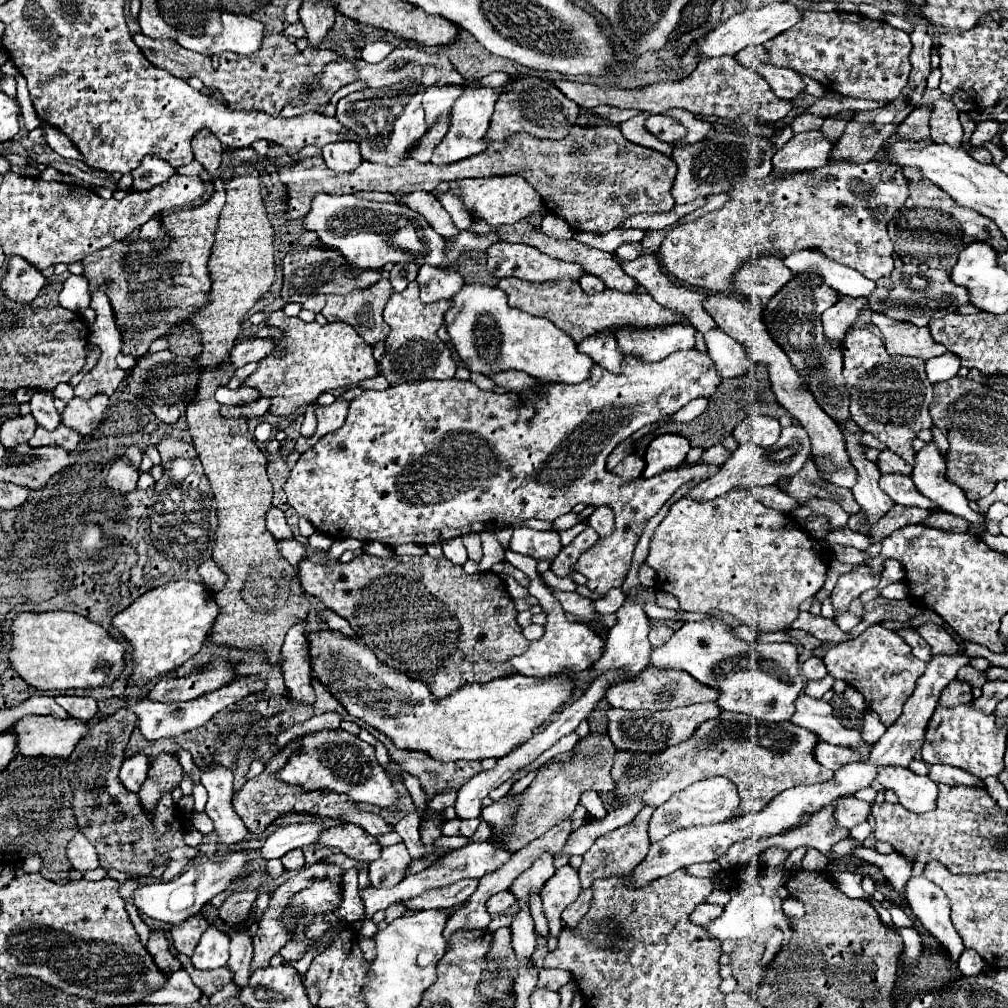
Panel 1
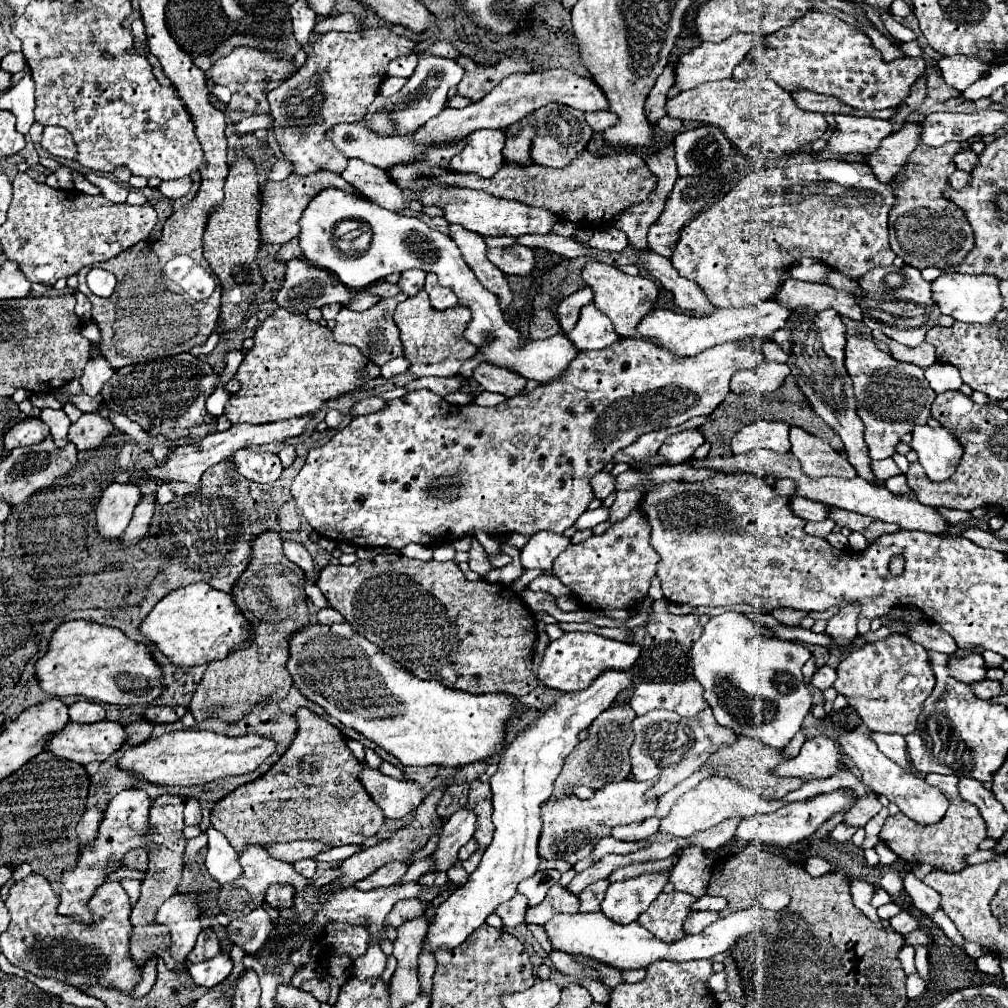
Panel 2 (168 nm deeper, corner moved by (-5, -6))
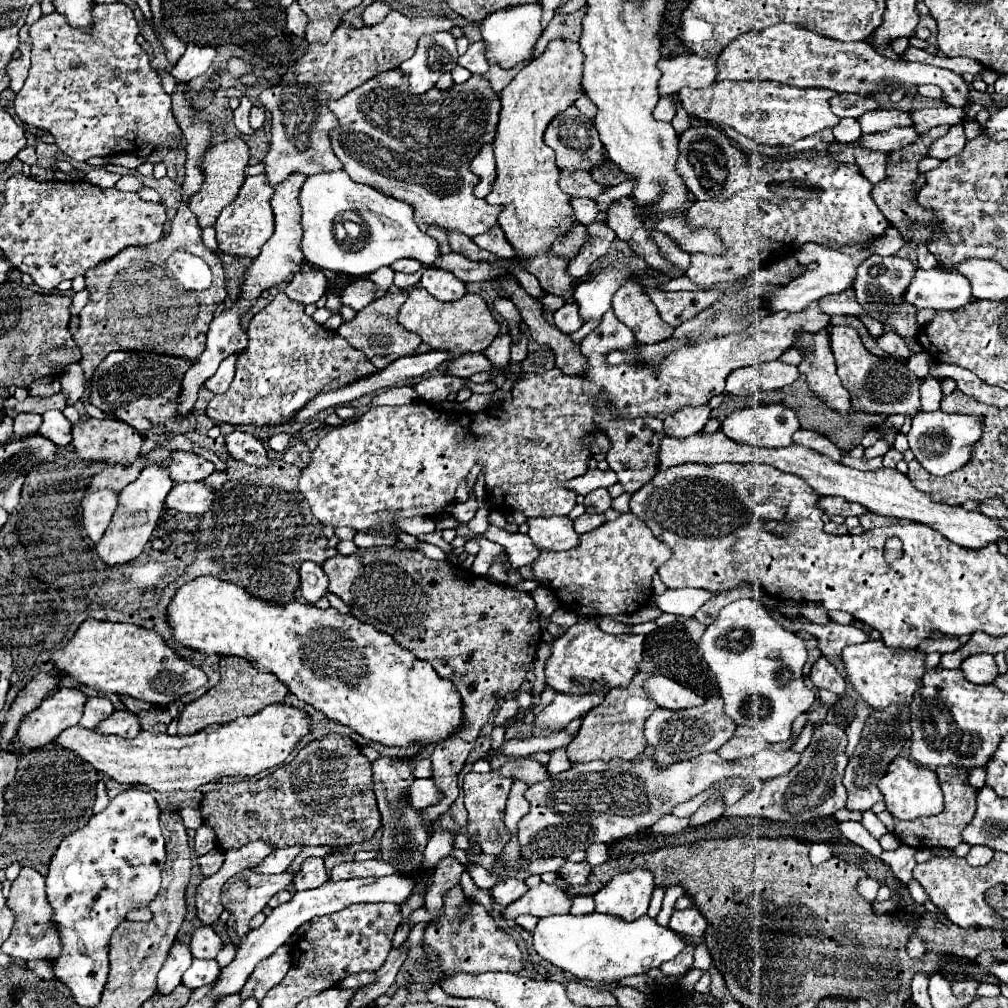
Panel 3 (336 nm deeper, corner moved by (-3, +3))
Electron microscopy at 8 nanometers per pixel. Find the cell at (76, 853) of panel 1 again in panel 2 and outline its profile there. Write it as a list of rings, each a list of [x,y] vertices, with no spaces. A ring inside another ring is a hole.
[[[89,807],[89,809],[83,813],[83,819],[81,819],[79,825],[77,825],[77,835],[79,835],[79,843],[81,843],[81,845],[91,845],[91,841],[95,841],[99,823],[101,823],[99,811],[93,809],[93,807]]]

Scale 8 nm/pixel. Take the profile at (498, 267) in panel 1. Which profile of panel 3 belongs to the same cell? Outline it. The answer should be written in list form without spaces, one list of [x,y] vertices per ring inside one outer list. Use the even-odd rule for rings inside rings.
[[[499,226],[489,228],[489,230],[483,232],[481,236],[475,236],[473,242],[475,242],[479,248],[489,250],[489,252],[501,256],[501,258],[513,258],[513,256],[515,256],[511,244],[507,242],[507,238],[505,238],[505,234],[503,234],[503,230],[501,230]]]

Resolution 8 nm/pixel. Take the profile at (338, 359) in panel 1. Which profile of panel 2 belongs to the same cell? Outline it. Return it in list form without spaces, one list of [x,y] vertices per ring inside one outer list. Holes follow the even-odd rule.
[[[279,307],[255,329],[253,339],[255,345],[235,373],[241,389],[225,405],[225,415],[233,425],[305,417],[319,411],[325,401],[355,391],[379,377],[379,367],[367,361],[359,349],[339,345],[333,331],[309,321],[303,313],[297,315]]]

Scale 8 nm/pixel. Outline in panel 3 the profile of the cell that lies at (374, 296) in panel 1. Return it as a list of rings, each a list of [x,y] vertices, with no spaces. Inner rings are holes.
[[[397,292],[397,294],[387,294],[375,302],[371,302],[367,308],[363,308],[361,312],[357,312],[357,316],[347,322],[347,324],[341,324],[337,334],[343,336],[351,346],[355,346],[357,350],[361,350],[375,366],[377,370],[383,370],[387,368],[393,360],[397,358],[403,358],[403,356],[415,356],[417,354],[417,348],[419,348],[419,336],[413,334],[413,332],[407,332],[399,322],[397,322],[397,316],[399,316],[399,308],[401,304],[407,300],[407,294],[405,292]]]

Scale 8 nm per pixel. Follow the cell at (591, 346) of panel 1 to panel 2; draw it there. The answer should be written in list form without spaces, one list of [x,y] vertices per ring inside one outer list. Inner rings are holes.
[[[595,305],[583,307],[577,325],[571,333],[567,333],[567,337],[575,343],[579,351],[607,349],[607,345],[619,341],[619,335],[613,329],[611,319],[603,315],[599,309],[595,309]]]

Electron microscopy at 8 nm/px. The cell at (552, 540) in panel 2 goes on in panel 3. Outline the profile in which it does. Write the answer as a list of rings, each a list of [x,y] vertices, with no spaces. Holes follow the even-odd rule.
[[[567,516],[529,518],[529,536],[539,550],[571,550],[579,544],[573,520]]]

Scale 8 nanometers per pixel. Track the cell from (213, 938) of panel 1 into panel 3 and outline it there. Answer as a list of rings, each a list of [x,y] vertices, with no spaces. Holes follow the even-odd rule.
[[[193,958],[191,968],[183,974],[183,984],[191,990],[201,988],[201,986],[211,984],[213,980],[217,980],[217,972],[219,972],[219,966],[217,966],[215,960]]]

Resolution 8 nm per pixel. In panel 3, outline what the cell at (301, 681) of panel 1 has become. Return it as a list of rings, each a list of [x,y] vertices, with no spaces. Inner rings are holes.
[[[327,734],[307,744],[293,762],[279,766],[273,774],[257,782],[223,784],[221,788],[207,792],[201,800],[201,816],[215,830],[217,844],[223,852],[237,850],[253,840],[269,840],[275,848],[285,846],[345,846],[369,840],[381,826],[381,814],[377,810],[371,762],[361,754],[361,748],[347,736]]]

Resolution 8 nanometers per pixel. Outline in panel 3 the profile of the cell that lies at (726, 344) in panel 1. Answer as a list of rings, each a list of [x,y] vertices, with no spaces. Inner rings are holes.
[[[781,360],[765,362],[759,366],[745,366],[727,376],[725,392],[735,396],[749,396],[759,390],[779,390],[787,384],[793,384],[797,376],[797,366],[783,364]]]

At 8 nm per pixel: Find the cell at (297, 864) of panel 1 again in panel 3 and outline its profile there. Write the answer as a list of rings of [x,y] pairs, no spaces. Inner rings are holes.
[[[307,858],[299,870],[299,884],[295,884],[297,890],[311,890],[329,880],[323,858]]]

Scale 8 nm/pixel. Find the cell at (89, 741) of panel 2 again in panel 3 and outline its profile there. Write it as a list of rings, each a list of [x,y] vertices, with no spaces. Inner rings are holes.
[[[115,710],[105,722],[99,724],[97,728],[99,734],[117,734],[121,738],[133,738],[141,732],[141,722],[137,718],[137,714],[131,714],[129,710]]]

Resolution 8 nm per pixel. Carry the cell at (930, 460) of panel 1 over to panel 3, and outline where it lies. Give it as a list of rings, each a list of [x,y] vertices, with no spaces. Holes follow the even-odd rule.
[[[917,412],[913,416],[911,430],[907,434],[909,446],[919,460],[919,464],[935,476],[947,476],[959,466],[965,466],[971,460],[973,444],[981,440],[981,418],[973,414],[947,414],[947,412]]]

